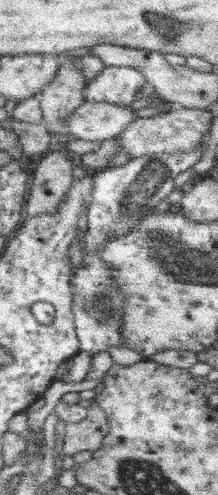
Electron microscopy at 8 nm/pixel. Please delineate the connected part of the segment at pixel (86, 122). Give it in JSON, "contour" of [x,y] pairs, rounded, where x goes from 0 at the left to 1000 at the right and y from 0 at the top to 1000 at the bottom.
{"contour":[[[390,208],[312,242],[321,271],[404,287],[472,287],[550,277],[573,263],[633,242],[596,216],[505,208]]]}

